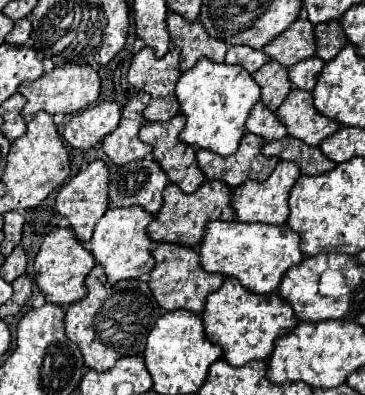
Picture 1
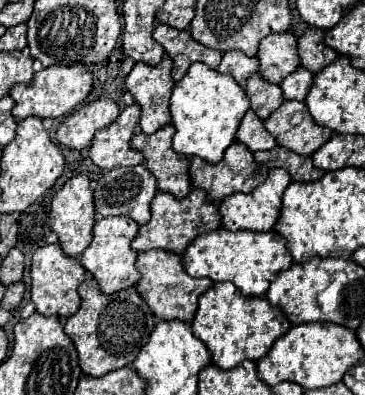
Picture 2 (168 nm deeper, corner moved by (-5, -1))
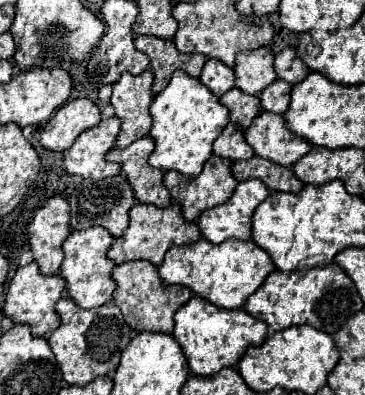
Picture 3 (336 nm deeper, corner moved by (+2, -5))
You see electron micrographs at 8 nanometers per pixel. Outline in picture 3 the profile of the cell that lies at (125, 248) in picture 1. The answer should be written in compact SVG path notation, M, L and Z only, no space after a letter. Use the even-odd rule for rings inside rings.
M104 227L74 231L64 241L64 261L60 265L60 277L66 281L66 295L76 303L76 307L94 309L112 299L112 293L116 289L116 283L110 277L114 263L106 257L106 251L110 249L112 241L112 235Z

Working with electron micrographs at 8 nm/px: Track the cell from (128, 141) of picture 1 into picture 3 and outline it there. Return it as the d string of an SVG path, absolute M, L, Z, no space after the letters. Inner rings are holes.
M110 117L100 125L82 131L76 137L76 143L64 151L64 171L68 175L78 175L84 179L106 179L120 173L118 163L108 163L104 157L114 147L114 141L120 131L120 119Z

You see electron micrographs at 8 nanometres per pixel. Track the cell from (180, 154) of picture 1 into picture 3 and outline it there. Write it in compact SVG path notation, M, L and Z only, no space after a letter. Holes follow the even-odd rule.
M142 137L142 139L136 139L126 149L114 147L112 151L108 151L106 159L122 165L122 173L128 179L138 203L156 205L162 209L162 207L168 207L172 199L162 183L164 171L148 165L148 153L152 153L152 147L154 147L152 139Z

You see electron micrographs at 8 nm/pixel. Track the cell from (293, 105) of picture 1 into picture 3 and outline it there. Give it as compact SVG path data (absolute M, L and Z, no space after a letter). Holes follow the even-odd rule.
M262 111L252 121L252 125L244 133L244 139L258 157L278 163L282 167L292 167L300 157L310 151L308 141L292 137L292 133L286 129L282 115L266 111Z

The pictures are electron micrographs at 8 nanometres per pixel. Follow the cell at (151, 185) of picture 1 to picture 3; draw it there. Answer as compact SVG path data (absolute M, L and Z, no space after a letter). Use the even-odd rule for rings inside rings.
M116 175L116 177L102 179L98 183L92 179L80 181L74 187L74 191L68 195L68 203L70 203L70 229L72 231L100 225L100 227L106 227L112 237L120 237L124 229L128 227L128 209L134 205L134 195L124 175Z

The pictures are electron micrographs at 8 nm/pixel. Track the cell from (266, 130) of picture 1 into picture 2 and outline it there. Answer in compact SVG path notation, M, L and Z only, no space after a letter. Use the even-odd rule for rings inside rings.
M247 111L247 115L243 117L241 125L239 125L239 131L237 131L237 141L241 143L247 143L247 147L251 151L265 151L265 149L273 149L277 147L275 143L275 137L265 131L263 127L263 119L259 119L255 115L255 111Z

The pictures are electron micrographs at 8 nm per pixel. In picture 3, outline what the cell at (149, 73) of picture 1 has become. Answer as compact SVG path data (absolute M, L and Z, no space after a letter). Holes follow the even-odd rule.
M146 69L140 75L124 73L112 87L110 105L114 107L114 115L122 121L116 147L124 149L140 137L146 137L152 121L150 121L150 105L154 99L152 87L152 71Z

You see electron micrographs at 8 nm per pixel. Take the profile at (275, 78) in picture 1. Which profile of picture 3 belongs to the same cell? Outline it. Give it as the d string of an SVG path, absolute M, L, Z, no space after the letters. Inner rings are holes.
M230 89L220 97L220 103L230 111L230 121L236 123L240 131L248 129L248 123L262 111L260 109L260 99L256 95L242 93L240 89Z

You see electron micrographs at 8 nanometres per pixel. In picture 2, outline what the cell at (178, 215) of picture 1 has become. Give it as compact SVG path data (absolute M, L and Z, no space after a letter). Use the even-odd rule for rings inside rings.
M193 189L187 197L175 199L173 195L167 195L165 191L159 191L155 199L151 201L151 221L147 225L139 227L139 235L133 239L131 247L135 251L149 251L149 249L165 249L183 255L187 245L191 241L205 233L205 231L215 231L221 227L221 215L217 209L217 203L207 199L205 191Z

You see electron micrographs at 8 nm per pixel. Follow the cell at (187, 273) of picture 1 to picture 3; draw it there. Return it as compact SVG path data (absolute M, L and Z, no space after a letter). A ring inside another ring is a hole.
M128 261L124 265L118 265L112 269L112 279L116 281L114 291L114 303L124 311L126 323L136 331L150 331L150 333L172 333L174 329L174 313L178 307L182 307L190 297L192 291L182 285L168 285L164 287L160 283L158 269L148 261Z

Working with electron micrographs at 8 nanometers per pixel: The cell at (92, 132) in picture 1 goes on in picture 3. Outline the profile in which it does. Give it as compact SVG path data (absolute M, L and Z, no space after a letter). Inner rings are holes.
M72 99L64 103L40 129L40 143L50 151L66 151L82 131L96 127L100 121L98 105L90 99Z

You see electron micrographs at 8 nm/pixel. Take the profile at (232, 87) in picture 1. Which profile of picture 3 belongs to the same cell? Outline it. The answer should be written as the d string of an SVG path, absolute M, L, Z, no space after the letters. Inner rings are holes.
M176 71L168 87L154 97L150 115L152 127L148 135L154 139L154 151L148 157L148 163L164 171L174 169L186 175L186 179L194 179L200 175L202 165L212 155L214 139L230 121L228 111L220 105L218 97L214 97L208 87L204 87L202 83L198 83L198 79L190 77L184 71Z

